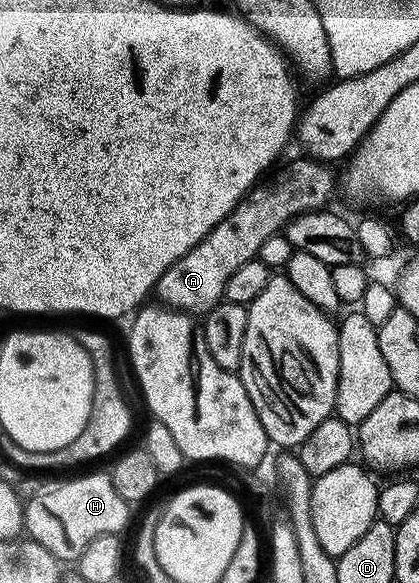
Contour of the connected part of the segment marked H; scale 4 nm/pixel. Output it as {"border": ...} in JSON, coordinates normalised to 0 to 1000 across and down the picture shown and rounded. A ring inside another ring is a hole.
{"border":[[[260,813],[196,815],[189,822],[167,822],[141,835],[119,835],[93,849],[64,854],[57,863],[57,911],[69,923],[88,926],[138,961],[181,962],[210,942],[229,921],[282,918],[301,904],[310,890],[313,864],[277,846],[277,832],[267,832]],[[115,883],[134,890],[153,921],[117,921],[112,914]]]}

